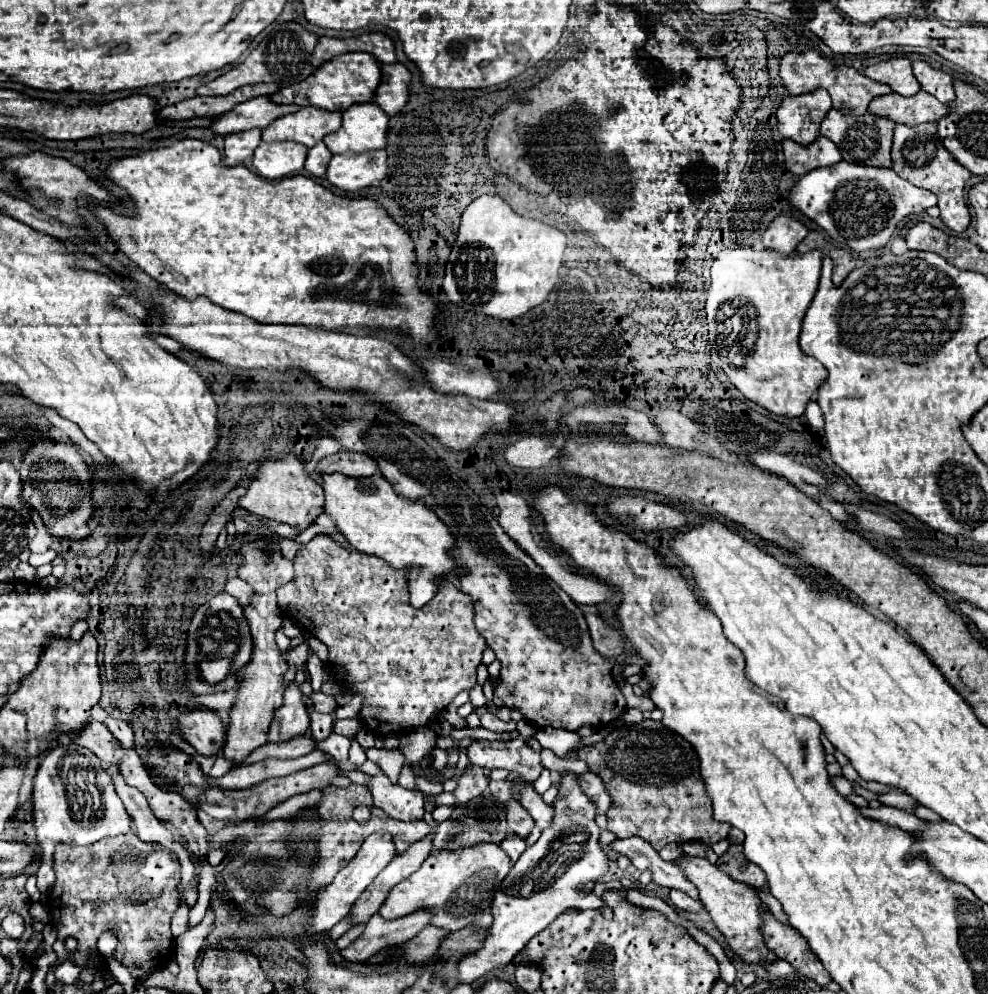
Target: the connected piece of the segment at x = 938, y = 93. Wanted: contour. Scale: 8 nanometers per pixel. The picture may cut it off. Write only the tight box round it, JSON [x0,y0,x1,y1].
[913,60,955,104]

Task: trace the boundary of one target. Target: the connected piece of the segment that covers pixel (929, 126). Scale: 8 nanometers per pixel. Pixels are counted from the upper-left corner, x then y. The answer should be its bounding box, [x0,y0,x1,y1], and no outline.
[891,122,971,232]

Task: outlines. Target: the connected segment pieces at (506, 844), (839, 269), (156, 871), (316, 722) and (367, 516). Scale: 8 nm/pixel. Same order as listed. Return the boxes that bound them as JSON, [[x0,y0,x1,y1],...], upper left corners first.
[[501,836,527,862],[823,242,857,286],[49,830,179,972],[309,714,333,740],[321,472,455,608]]

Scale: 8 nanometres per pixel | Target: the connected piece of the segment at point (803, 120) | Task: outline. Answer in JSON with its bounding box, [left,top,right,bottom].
[779,88,831,144]

